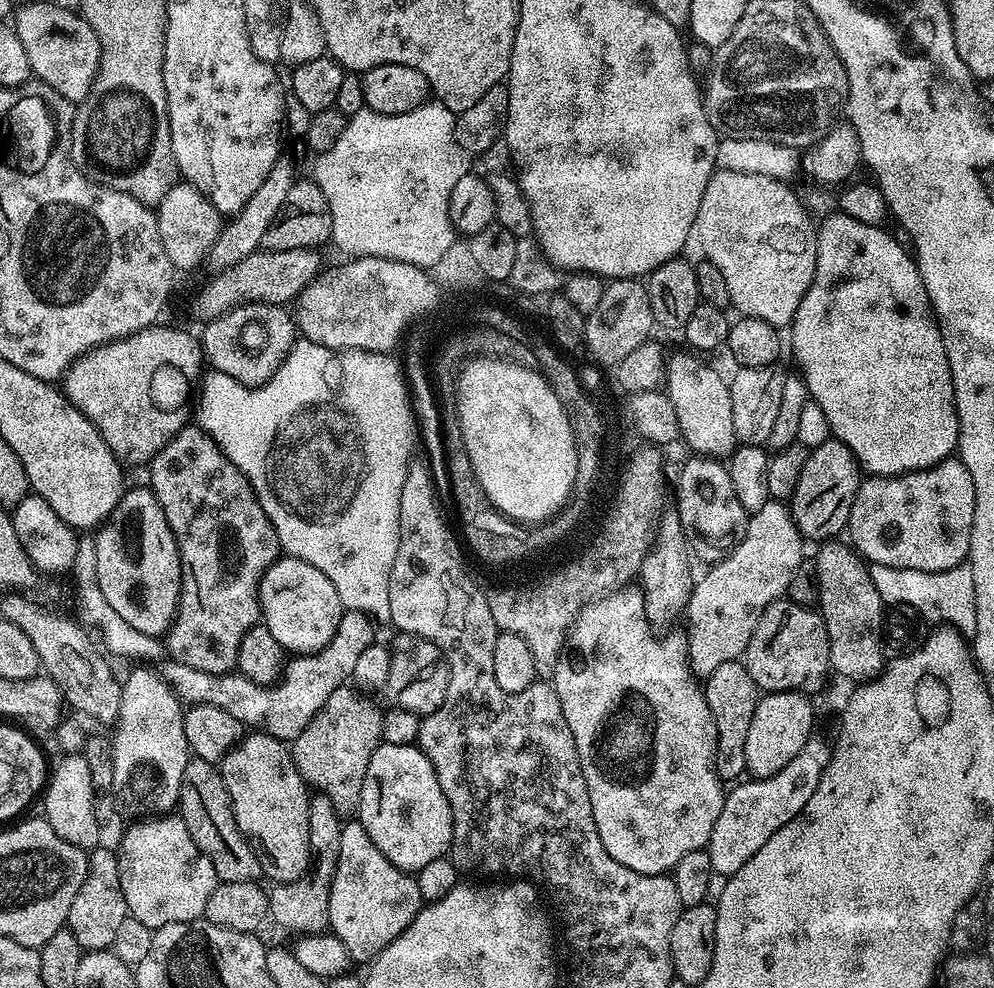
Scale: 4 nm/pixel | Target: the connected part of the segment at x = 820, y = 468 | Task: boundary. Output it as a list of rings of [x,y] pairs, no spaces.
[[[830,438],[826,442],[822,442],[822,446],[811,449],[806,458],[806,466],[802,466],[802,478],[798,478],[798,486],[796,492],[792,495],[790,501],[790,511],[792,513],[792,521],[798,526],[800,535],[804,537],[805,541],[817,542],[831,541],[833,538],[839,537],[839,532],[843,533],[848,527],[848,519],[850,518],[850,510],[852,503],[856,497],[854,491],[854,478],[862,478],[862,476],[854,476],[854,470],[862,470],[862,466],[854,466],[856,455],[849,450],[841,440]]]

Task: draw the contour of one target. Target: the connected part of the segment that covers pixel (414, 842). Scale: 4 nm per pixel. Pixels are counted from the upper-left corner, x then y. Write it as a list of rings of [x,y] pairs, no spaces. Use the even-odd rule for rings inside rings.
[[[380,743],[370,758],[370,766],[366,766],[366,774],[362,782],[362,794],[358,809],[358,822],[370,834],[370,842],[394,862],[403,872],[416,874],[420,868],[434,859],[442,859],[449,855],[452,847],[452,811],[450,802],[446,802],[446,794],[442,794],[442,786],[438,786],[438,778],[434,774],[434,766],[430,758],[416,744],[394,746]]]

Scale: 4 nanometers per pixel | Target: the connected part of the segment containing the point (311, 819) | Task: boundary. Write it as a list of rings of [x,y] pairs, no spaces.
[[[319,794],[308,802],[308,868],[296,880],[276,884],[268,892],[268,914],[271,923],[293,932],[293,937],[319,936],[329,931],[330,886],[338,866],[338,845],[342,843],[344,824],[334,806]]]

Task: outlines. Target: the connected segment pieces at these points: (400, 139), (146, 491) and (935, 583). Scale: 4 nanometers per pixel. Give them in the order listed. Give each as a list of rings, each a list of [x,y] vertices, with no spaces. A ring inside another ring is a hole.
[[[425,102],[422,106],[418,106],[401,116],[378,114],[366,106],[362,110],[358,110],[358,114],[349,116],[346,122],[346,130],[342,130],[342,135],[339,136],[338,142],[334,142],[334,146],[330,146],[330,150],[319,153],[315,157],[316,173],[314,173],[314,179],[316,185],[322,190],[322,194],[326,194],[326,202],[330,206],[330,218],[332,219],[331,243],[333,245],[337,244],[342,251],[348,252],[344,254],[352,258],[377,256],[378,258],[413,264],[425,270],[429,270],[429,268],[434,266],[434,262],[441,258],[442,254],[449,249],[454,241],[454,229],[448,213],[450,190],[454,190],[455,184],[458,183],[458,178],[462,178],[470,170],[469,153],[464,152],[462,146],[458,146],[458,142],[454,138],[455,125],[456,116],[454,113],[445,104],[439,102]]]
[[[151,487],[131,488],[95,533],[97,580],[103,597],[123,621],[143,634],[160,638],[172,624],[180,601],[180,555]]]
[[[965,562],[941,572],[895,568],[889,564],[873,564],[869,567],[874,587],[888,606],[909,604],[929,622],[941,622],[953,626],[965,634],[976,630],[976,591],[971,564]]]

